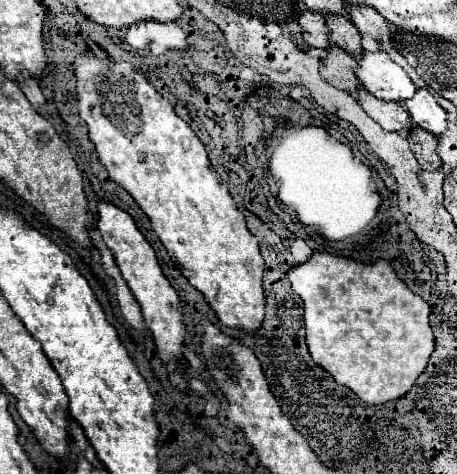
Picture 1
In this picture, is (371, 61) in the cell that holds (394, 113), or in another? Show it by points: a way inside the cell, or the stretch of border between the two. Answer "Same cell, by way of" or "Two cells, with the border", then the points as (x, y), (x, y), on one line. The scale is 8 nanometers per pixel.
Two cells, with the border (364, 89), (368, 90), (370, 94), (373, 94), (374, 96), (380, 98), (380, 100), (403, 103)

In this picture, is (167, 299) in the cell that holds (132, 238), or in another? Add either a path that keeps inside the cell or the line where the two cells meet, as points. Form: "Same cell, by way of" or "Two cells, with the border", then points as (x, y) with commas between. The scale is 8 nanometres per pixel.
Same cell, by way of (148, 265), (164, 289)

